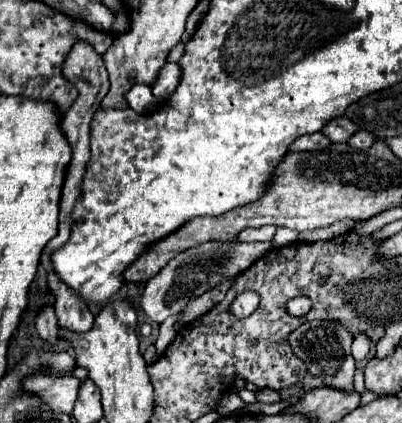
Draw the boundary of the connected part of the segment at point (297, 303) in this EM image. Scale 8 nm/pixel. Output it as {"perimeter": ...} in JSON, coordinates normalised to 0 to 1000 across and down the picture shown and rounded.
{"perimeter":[[[739,700],[739,704],[724,704],[724,714],[714,714],[714,738],[724,742],[724,747],[754,747],[754,742],[764,742],[774,733],[774,723],[769,723],[769,709],[764,704],[754,704],[754,700]]]}

